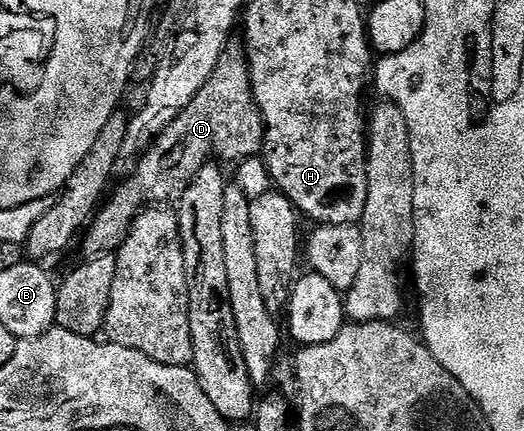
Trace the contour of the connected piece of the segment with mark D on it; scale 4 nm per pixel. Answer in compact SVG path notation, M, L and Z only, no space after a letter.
M238 40L233 41L231 46L236 49L236 64L230 64L228 48L224 49L201 91L137 161L134 173L127 177L124 186L115 190L104 211L101 214L99 211L91 219L82 234L85 259L115 254L126 240L141 209L178 202L199 170L209 163L208 156L214 154L234 164L261 155L264 118L253 100L246 50Z

